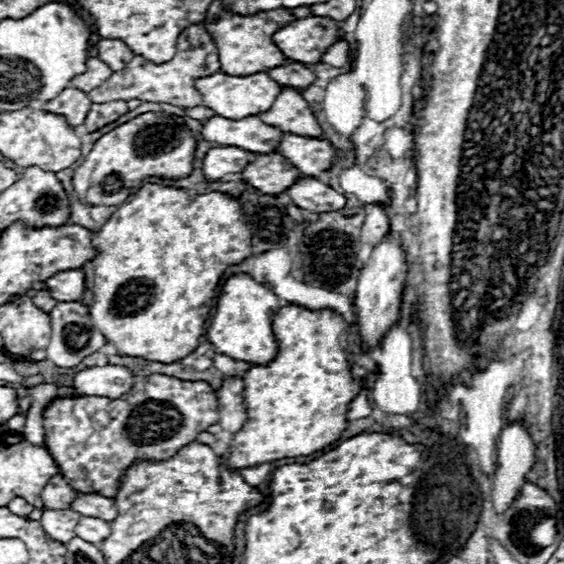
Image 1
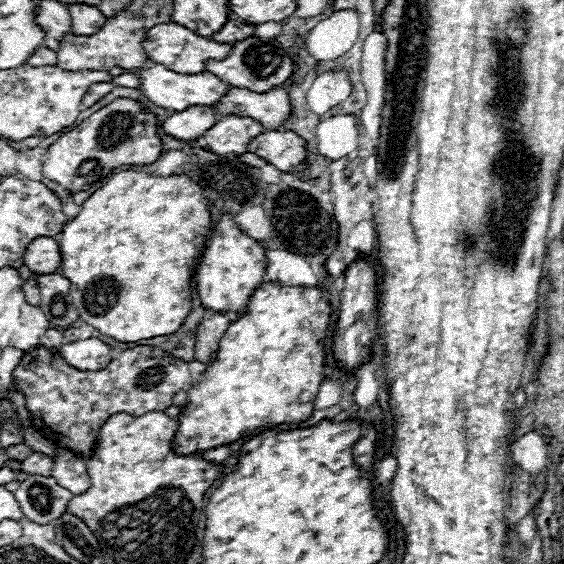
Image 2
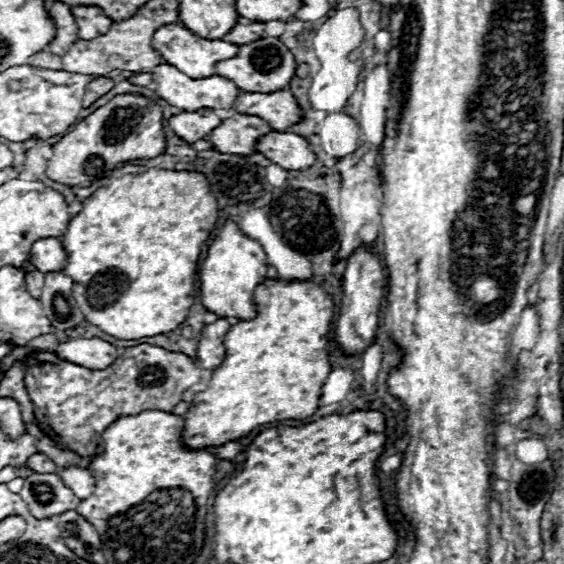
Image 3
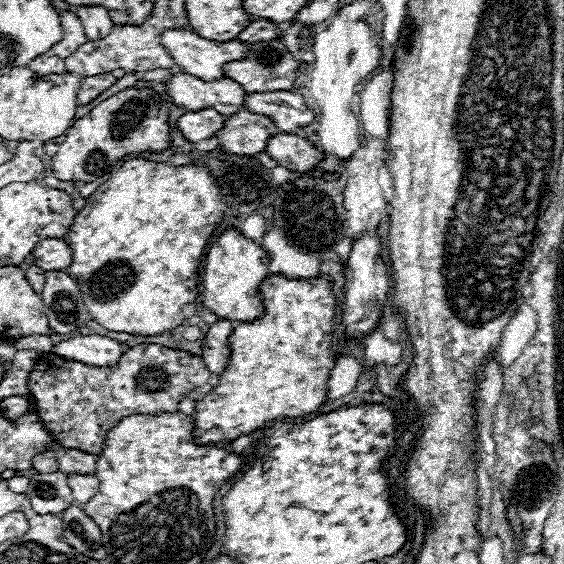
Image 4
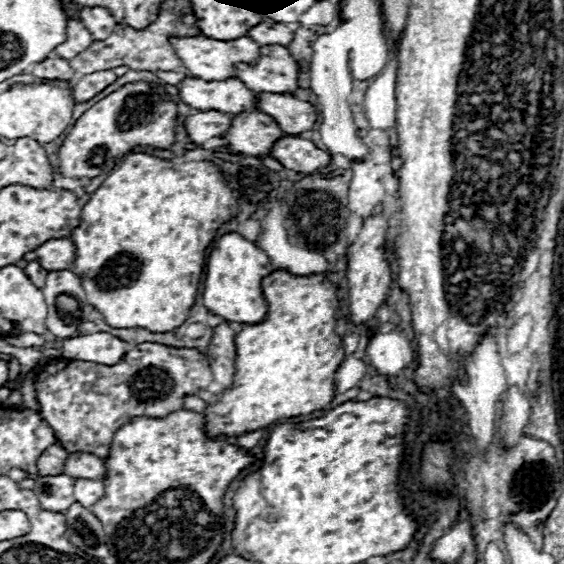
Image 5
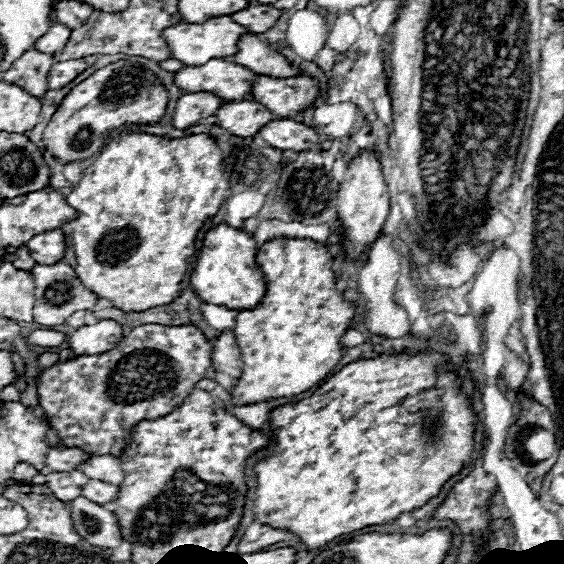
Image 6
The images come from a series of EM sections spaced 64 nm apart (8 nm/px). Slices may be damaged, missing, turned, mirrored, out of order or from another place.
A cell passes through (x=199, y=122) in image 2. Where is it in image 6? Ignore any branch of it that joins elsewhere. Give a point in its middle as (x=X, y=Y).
(x=193, y=107)

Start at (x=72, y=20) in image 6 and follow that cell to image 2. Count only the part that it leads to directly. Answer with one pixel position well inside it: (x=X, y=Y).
(x=86, y=20)

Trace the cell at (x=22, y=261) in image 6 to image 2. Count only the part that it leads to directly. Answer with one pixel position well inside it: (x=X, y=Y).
(x=31, y=286)

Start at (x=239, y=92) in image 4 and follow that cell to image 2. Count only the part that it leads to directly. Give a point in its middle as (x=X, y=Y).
(x=167, y=89)

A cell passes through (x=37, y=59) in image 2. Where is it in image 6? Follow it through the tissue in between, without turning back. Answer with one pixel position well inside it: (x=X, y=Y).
(x=30, y=72)

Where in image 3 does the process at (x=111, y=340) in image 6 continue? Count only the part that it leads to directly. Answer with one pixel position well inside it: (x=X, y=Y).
(x=96, y=354)

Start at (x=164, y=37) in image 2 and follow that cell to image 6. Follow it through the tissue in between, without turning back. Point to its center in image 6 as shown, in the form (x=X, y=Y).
(x=195, y=45)

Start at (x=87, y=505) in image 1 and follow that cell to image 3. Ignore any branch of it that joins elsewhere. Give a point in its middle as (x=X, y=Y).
(x=63, y=457)

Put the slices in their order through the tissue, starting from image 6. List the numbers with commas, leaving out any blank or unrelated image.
6, 1, 5, 4, 3, 2

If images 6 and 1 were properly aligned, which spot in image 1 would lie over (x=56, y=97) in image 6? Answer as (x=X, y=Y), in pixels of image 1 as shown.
(x=93, y=137)

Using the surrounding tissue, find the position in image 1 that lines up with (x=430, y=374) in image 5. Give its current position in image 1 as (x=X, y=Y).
(x=433, y=417)

